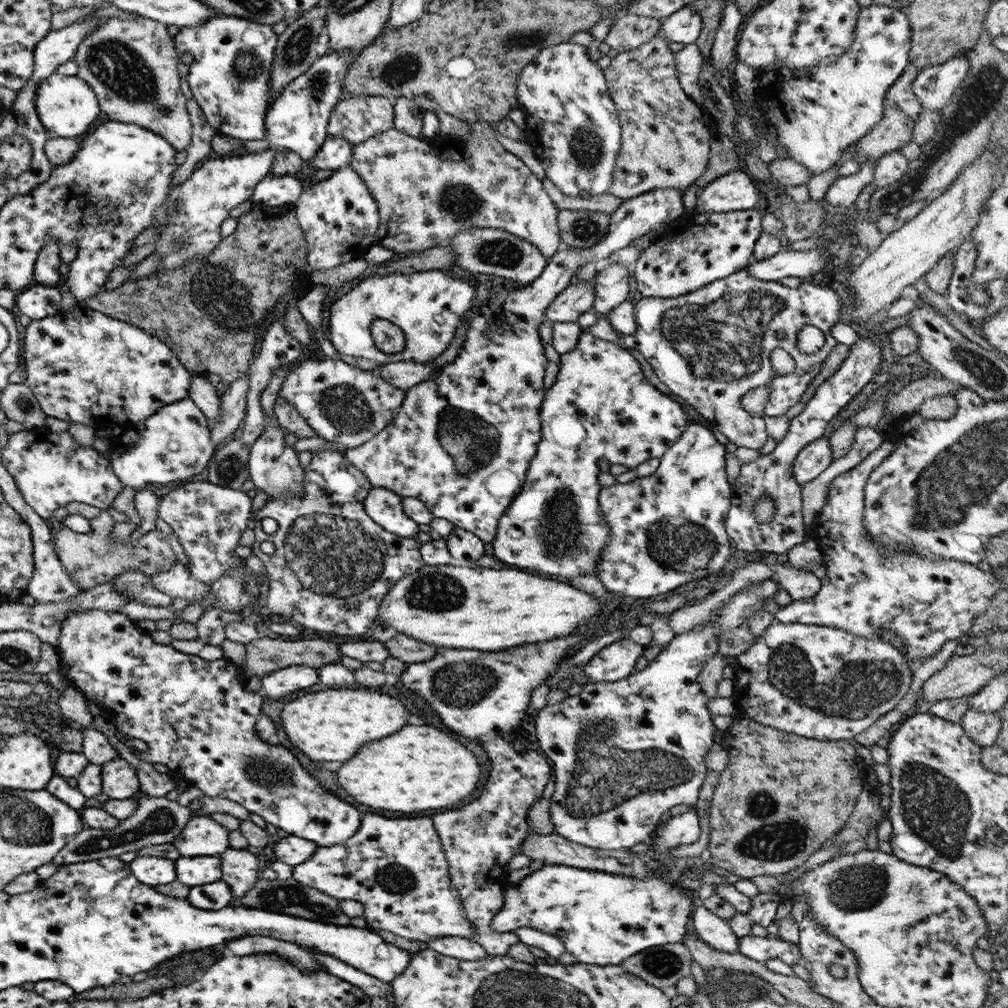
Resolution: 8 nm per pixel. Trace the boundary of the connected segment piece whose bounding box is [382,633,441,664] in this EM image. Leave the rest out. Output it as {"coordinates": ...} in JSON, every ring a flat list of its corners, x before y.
{"coordinates":[[395,633,395,636,391,640,387,640,382,645,385,646,387,653,391,657,396,658,404,664,425,662,425,660,431,660,433,654,441,652,441,649,437,646,419,642,401,633]]}

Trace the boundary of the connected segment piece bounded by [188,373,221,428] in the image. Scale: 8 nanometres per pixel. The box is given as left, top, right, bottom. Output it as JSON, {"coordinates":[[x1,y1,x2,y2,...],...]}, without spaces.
{"coordinates":[[193,373,189,382,188,399,204,414,208,428,218,421,221,399,214,386,207,382,205,374]]}

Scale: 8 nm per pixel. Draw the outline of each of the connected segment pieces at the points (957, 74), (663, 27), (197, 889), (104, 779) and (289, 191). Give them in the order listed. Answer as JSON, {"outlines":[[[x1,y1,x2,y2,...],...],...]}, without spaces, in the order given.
{"outlines":[[[953,57,941,64,919,69,912,82,913,94,922,110,940,111,964,82,968,59]],[[684,5,662,19,659,30,669,43,683,46,696,42,701,27,702,18,689,5]],[[219,879,202,886,192,886,188,890,187,902,201,910,219,910,227,907,232,900,230,888]],[[121,757,100,764,101,793,109,799,123,800,138,790,135,770]],[[284,175,281,177,264,177,253,187,251,203,272,207,294,203,305,185,303,175]]]}

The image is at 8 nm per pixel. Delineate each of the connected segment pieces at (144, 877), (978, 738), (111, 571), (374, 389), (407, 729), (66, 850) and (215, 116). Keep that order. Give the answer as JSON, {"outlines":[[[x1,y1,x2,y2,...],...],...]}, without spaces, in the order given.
{"outlines":[[[139,856,128,863,128,870,134,878,147,886,169,884,176,879,173,861,153,856]],[[969,707,963,713,959,724,971,742,975,742,981,748,990,747,999,733,1000,713,984,713]],[[101,509,90,519,92,531,89,534,77,534,64,526,54,530,52,541,54,553,58,556,67,577,77,583,79,590,90,590,96,585,110,582,117,573,127,569,137,569,151,576,170,569,177,561,168,542,169,535,150,526,145,526,144,533,135,541,133,547,129,547,128,538,111,545,109,534,114,523,113,517,105,509]],[[308,359,291,365,287,368,285,380,281,384,278,396,284,398,298,412,314,430,314,433,328,442,337,442,346,449,356,448,373,438,380,430,383,430,398,411,405,396,405,390,397,390,395,386,383,382,384,380,370,370,361,370,339,359]],[[403,726,387,738,361,746,353,758,341,764,341,768,335,772,335,778,337,784,348,794,348,798,353,796,353,800,361,802,363,806,391,812,419,812,447,808,467,798,479,782,479,772,481,770,477,758,467,748,463,748,453,734,439,732,433,726]],[[146,793,138,796,138,802,133,814,129,818,119,821,117,826,107,830,81,829,57,854,51,862,56,866,87,862,105,857,118,857,119,854,131,852,143,846,171,843,182,829,182,826,191,818,191,811,187,806,181,806,166,796,151,797]],[[215,15,202,23,180,28,172,38,176,54,182,58,186,54,187,84,216,135,240,142,265,138,264,114,272,101,270,68,277,37,267,24]]]}

